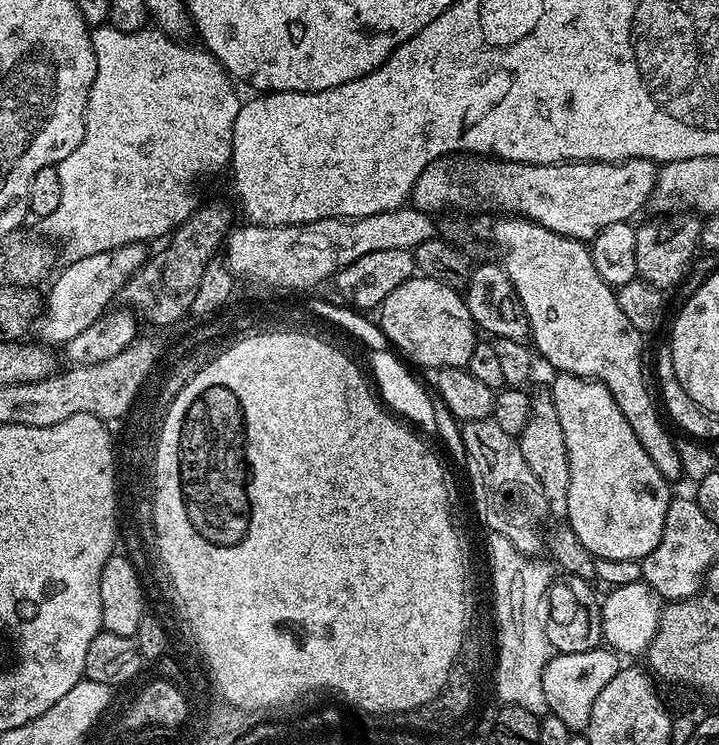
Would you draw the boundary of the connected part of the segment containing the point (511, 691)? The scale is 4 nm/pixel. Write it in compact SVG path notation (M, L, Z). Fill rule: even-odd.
M491 533L488 538L488 560L492 563L490 604L496 607L496 640L500 643L494 665L494 672L500 675L500 682L494 686L494 692L501 696L504 704L522 706L522 710L530 710L535 716L541 717L548 712L546 694L542 691L542 674L554 655L546 634L548 588L554 579L554 568L551 563L543 564L540 558L524 555L502 534Z

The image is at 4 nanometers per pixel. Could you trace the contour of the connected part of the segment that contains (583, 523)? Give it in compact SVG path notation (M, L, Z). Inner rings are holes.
M557 375L550 387L554 410L558 410L558 422L562 422L562 434L566 434L566 454L570 462L570 494L566 524L572 528L578 541L593 558L605 560L643 560L662 538L668 504L674 499L669 481L658 474L658 466L650 462L650 454L642 450L638 434L630 430L630 422L618 408L618 402L604 384L585 380L582 376Z

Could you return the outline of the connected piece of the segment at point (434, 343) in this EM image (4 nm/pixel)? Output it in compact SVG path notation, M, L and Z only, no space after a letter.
M417 274L402 282L398 290L393 290L380 303L378 315L389 345L396 350L401 348L414 363L431 370L467 366L478 343L478 329L472 321L467 299L457 289L434 282L434 278Z

